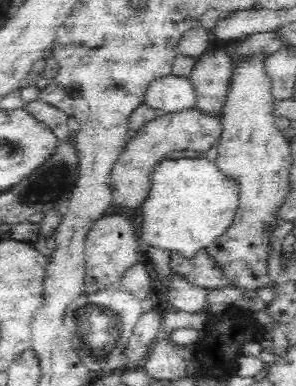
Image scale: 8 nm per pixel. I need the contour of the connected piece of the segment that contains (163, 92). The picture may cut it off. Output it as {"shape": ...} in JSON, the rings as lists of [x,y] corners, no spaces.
{"shape":[[[173,74],[149,85],[144,104],[166,114],[187,112],[196,107],[197,93],[190,79]]]}

